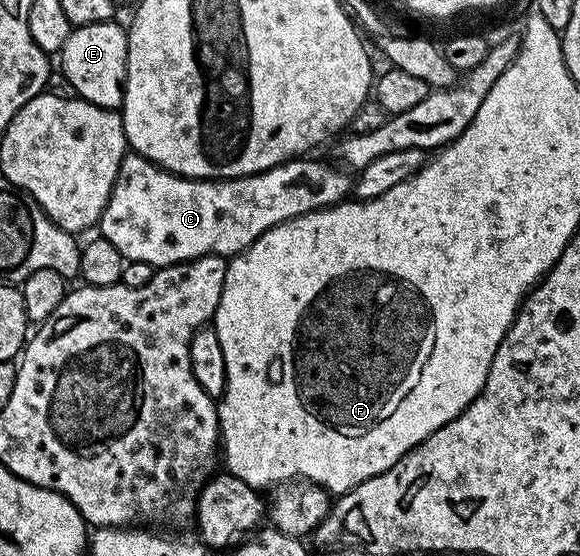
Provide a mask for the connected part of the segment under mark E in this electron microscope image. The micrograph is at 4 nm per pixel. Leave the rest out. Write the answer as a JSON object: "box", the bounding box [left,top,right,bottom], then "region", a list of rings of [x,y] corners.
{"box":[59,21,129,108],"region":[[[117,21],[92,23],[74,27],[59,52],[61,71],[74,87],[76,94],[100,107],[120,108],[125,99],[125,70],[127,69],[127,45],[129,37],[124,26]]]}

